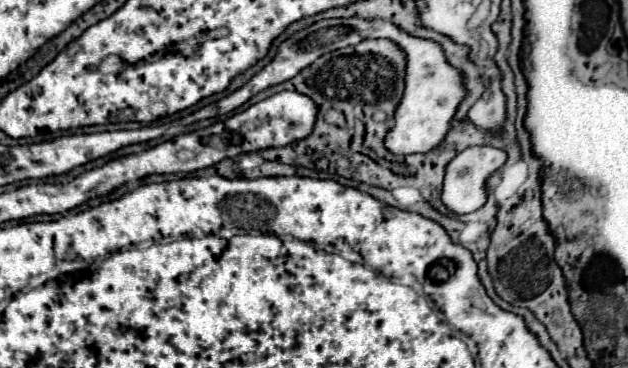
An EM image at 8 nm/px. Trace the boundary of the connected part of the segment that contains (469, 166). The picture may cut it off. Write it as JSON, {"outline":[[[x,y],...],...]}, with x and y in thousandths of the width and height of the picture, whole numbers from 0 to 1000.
{"outline":[[[747,399],[734,410],[709,459],[709,486],[705,486],[705,530],[702,546],[709,563],[721,579],[753,579],[772,552],[772,492],[775,481],[791,465],[807,432],[807,416],[788,399]]]}

